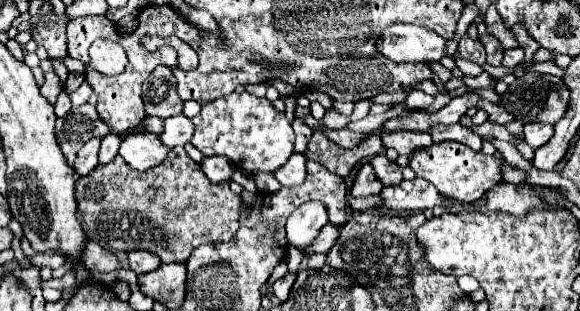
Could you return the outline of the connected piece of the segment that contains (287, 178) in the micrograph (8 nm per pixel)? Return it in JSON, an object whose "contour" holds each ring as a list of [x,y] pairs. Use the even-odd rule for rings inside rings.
{"contour":[[[293,153],[283,167],[279,167],[273,175],[283,187],[297,187],[305,181],[307,169],[305,169],[305,155],[303,153]]]}

